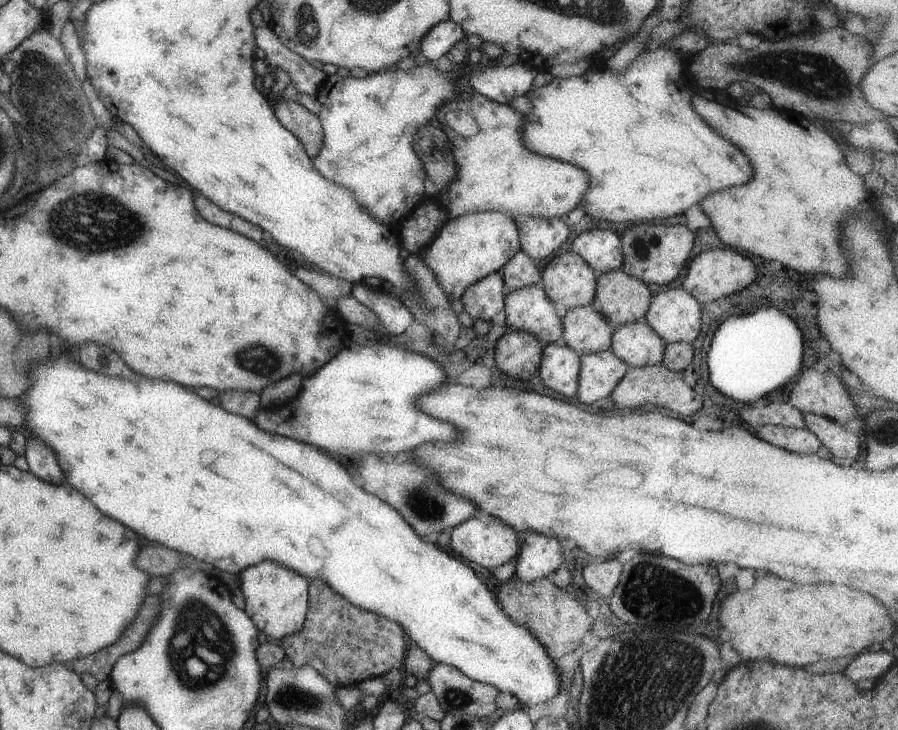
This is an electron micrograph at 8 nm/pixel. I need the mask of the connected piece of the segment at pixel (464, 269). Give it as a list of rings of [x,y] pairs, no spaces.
[[[473,211],[452,219],[449,218],[442,224],[431,242],[417,253],[423,264],[431,269],[450,302],[461,298],[464,290],[481,277],[492,272],[500,272],[507,260],[520,250],[518,228],[512,218],[497,211]]]

